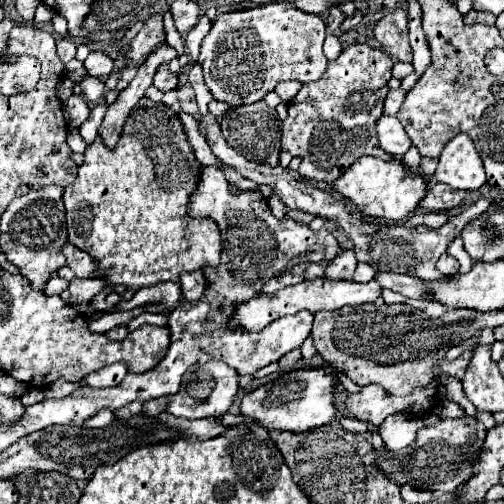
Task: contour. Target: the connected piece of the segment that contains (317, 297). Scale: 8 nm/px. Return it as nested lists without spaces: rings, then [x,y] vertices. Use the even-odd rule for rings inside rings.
[[[325,278],[305,280],[301,284],[281,288],[275,294],[259,294],[255,298],[251,298],[247,304],[241,304],[235,312],[235,316],[231,316],[231,320],[227,320],[227,328],[243,330],[243,332],[261,332],[273,320],[291,316],[301,310],[309,310],[311,314],[321,312],[321,310],[339,310],[347,304],[359,306],[359,304],[373,302],[377,296],[381,296],[381,288],[379,288],[377,280],[371,280],[369,284],[357,284],[353,280],[325,280]]]

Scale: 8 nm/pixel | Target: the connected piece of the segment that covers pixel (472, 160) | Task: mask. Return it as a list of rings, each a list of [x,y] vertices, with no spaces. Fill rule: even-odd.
[[[457,134],[443,148],[433,176],[455,190],[479,190],[485,184],[483,162],[467,134]]]

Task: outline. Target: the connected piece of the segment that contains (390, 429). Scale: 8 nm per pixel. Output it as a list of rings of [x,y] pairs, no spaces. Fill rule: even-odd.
[[[399,414],[399,416],[389,416],[381,426],[379,426],[379,434],[385,442],[385,446],[393,452],[407,448],[413,440],[415,440],[415,432],[423,426],[421,420],[407,416],[407,414]]]

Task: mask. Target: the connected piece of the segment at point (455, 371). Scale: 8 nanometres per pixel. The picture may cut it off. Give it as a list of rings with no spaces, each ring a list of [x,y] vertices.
[[[471,348],[465,350],[457,360],[453,362],[447,362],[447,360],[441,360],[441,370],[447,374],[447,376],[457,376],[461,378],[463,376],[463,370],[467,368],[467,362],[471,360]]]

